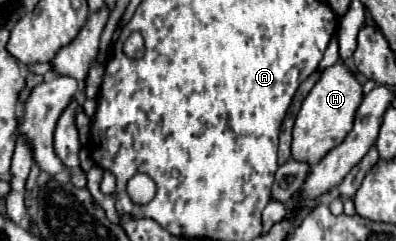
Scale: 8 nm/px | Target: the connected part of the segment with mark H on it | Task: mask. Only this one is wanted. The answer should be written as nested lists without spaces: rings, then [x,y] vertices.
[[[344,62],[326,68],[310,94],[304,98],[292,130],[292,158],[296,162],[318,164],[334,146],[338,146],[354,122],[354,114],[362,102],[362,84],[354,78]]]

